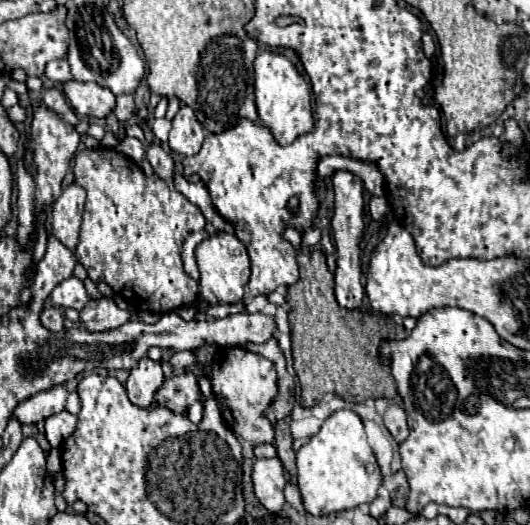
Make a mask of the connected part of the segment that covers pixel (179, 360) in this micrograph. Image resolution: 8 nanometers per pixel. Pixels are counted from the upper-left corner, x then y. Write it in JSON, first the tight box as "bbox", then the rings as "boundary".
{"bbox":[170,351,196,371],"boundary":[[[178,351],[178,353],[174,353],[172,359],[170,359],[170,363],[172,363],[172,367],[174,367],[176,371],[188,369],[194,361],[196,361],[196,355],[194,355],[192,351]]]}

